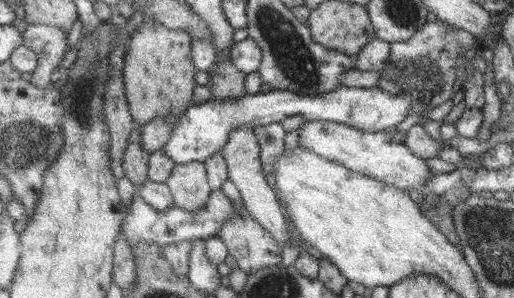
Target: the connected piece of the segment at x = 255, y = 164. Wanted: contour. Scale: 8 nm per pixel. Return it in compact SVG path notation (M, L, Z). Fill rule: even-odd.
M242 125L232 131L219 153L224 157L227 166L227 180L234 184L242 198L245 214L265 228L281 248L284 245L294 245L301 254L307 252L308 245L306 243L295 242L287 236L287 222L282 215L280 204L264 176L259 159L259 144L253 128Z

